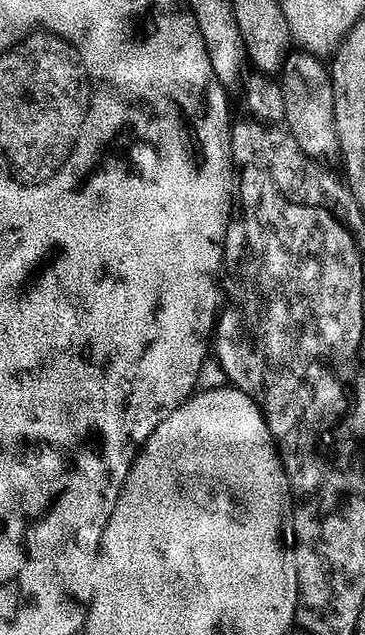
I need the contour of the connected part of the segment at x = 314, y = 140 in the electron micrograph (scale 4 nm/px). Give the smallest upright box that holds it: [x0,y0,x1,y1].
[279,50,339,158]

